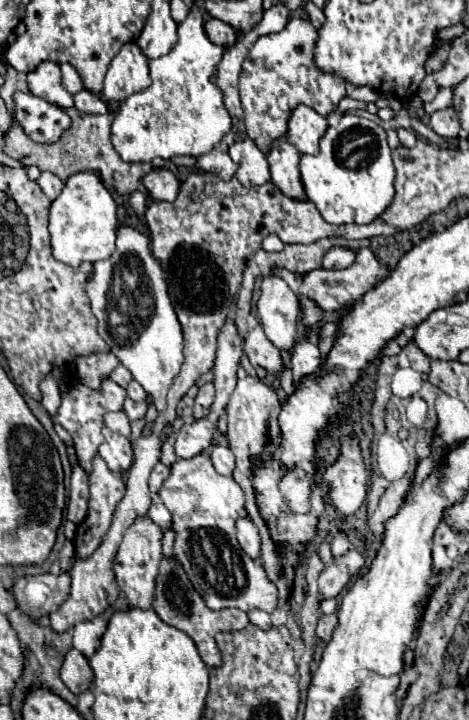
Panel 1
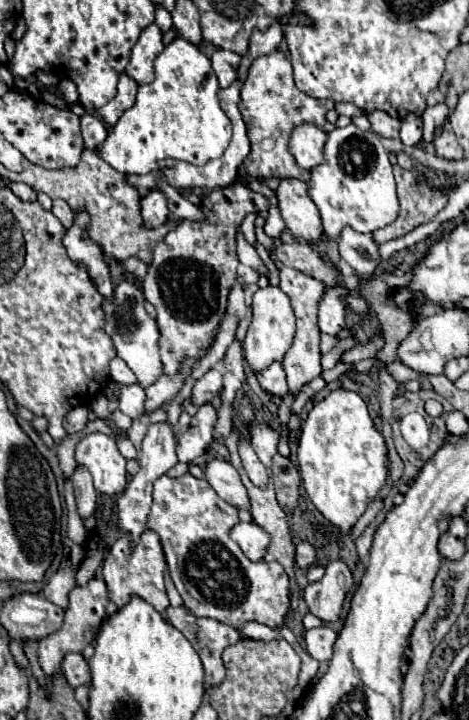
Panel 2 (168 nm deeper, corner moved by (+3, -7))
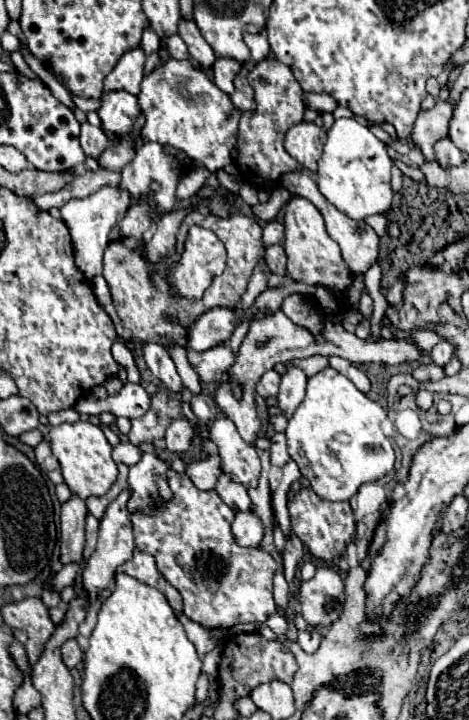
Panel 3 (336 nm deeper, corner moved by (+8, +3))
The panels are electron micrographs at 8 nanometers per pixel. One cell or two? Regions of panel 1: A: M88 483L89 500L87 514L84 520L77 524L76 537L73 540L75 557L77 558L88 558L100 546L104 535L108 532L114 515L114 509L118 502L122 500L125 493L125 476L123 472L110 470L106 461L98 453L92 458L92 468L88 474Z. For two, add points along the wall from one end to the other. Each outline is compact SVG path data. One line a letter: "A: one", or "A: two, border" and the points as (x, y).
A: one

